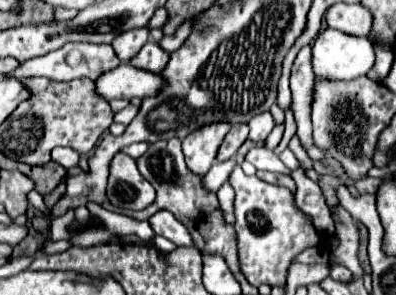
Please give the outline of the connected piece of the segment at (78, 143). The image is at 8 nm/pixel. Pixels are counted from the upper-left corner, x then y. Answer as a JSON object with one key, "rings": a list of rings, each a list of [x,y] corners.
{"rings":[[[23,78],[21,80],[33,94],[17,108],[17,140],[25,138],[25,126],[29,136],[29,164],[43,166],[49,162],[49,154],[55,146],[71,146],[79,154],[87,154],[97,144],[99,136],[111,126],[111,106],[93,92],[89,78],[71,82],[53,82],[49,78]]]}

